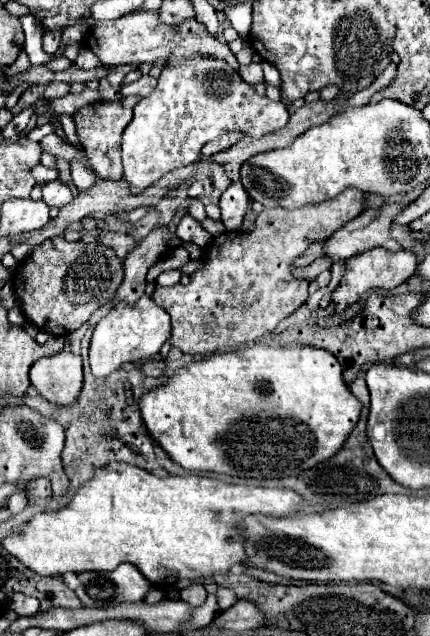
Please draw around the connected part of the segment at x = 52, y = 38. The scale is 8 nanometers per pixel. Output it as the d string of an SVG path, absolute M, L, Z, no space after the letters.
M46 32L44 34L44 52L54 54L60 46L60 36L62 36L60 32Z

